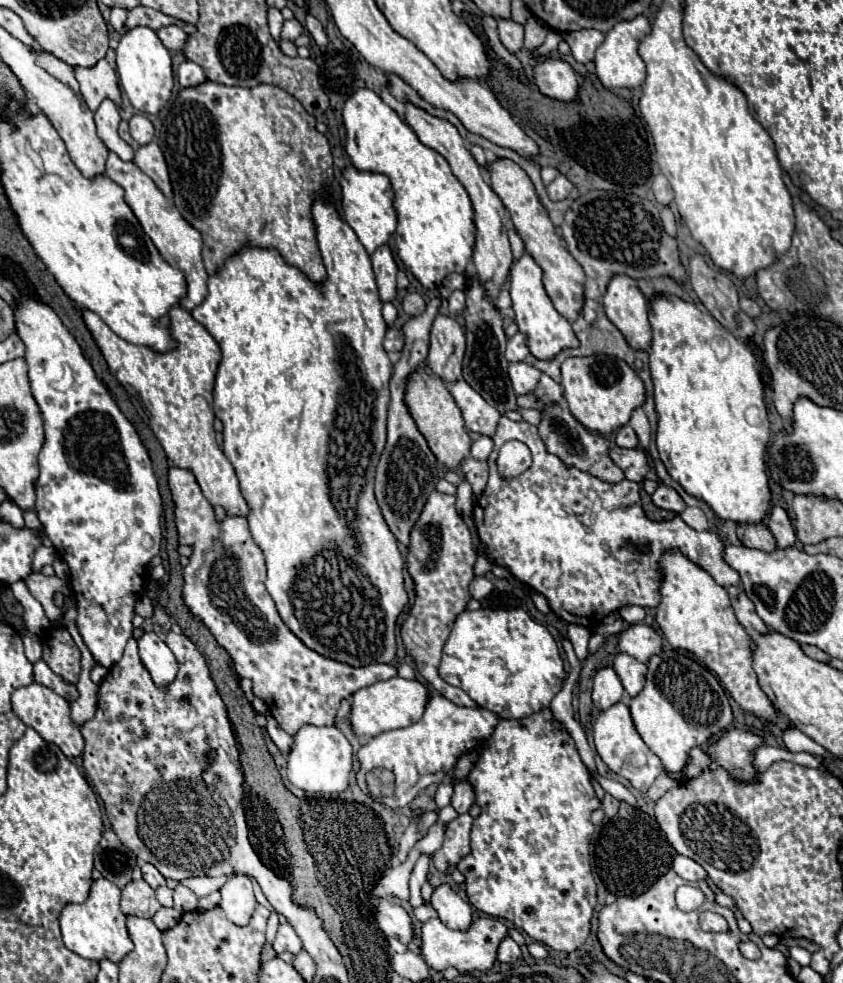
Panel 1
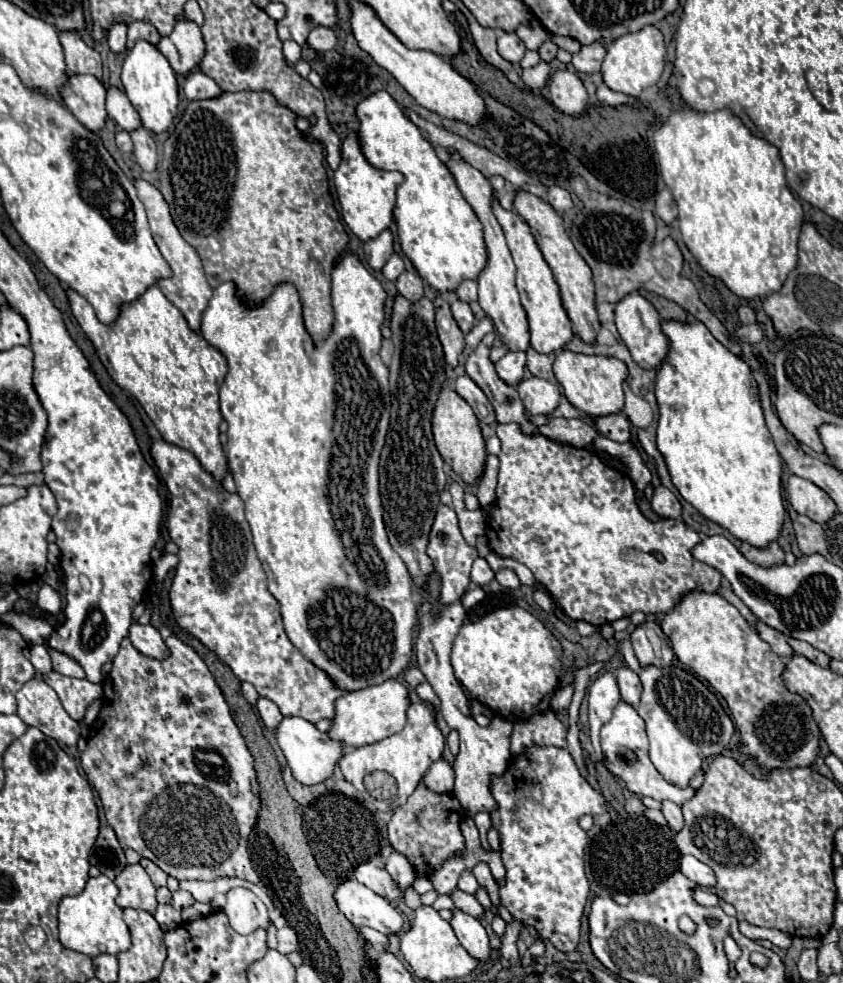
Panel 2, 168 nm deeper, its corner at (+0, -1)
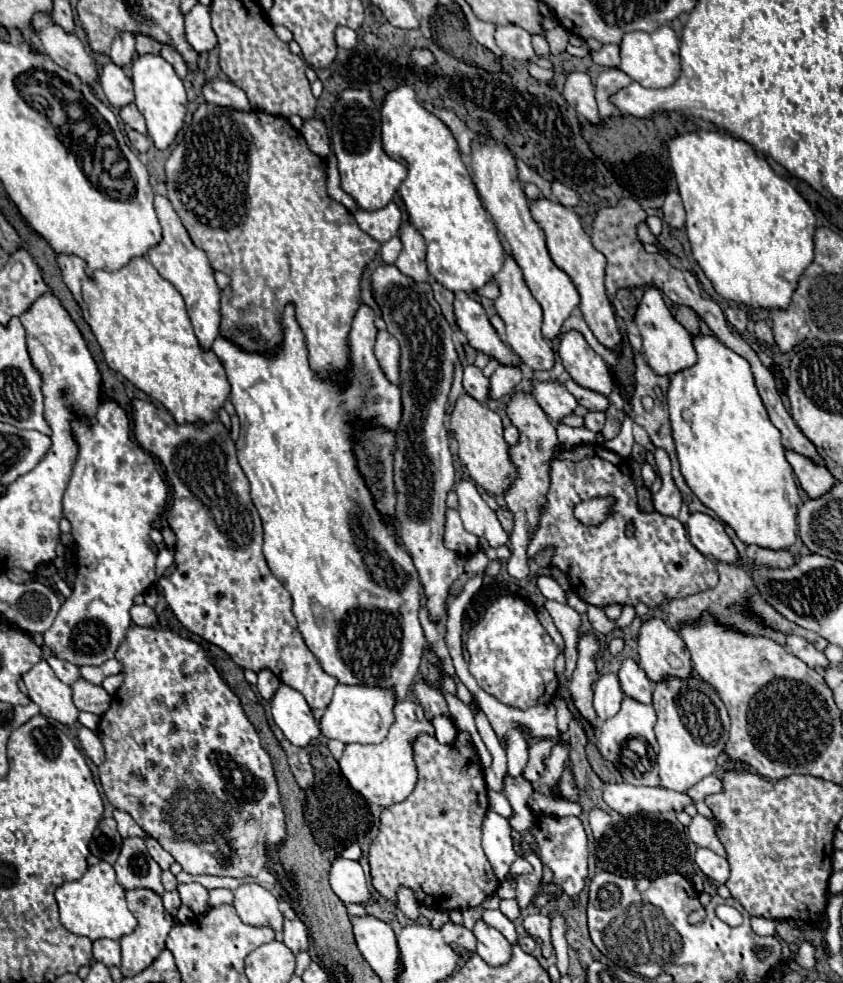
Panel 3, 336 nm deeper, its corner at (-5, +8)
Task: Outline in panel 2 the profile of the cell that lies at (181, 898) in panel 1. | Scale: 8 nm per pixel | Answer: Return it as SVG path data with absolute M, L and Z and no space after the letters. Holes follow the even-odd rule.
M177 889L177 891L173 893L173 901L171 901L171 905L173 905L177 911L181 911L183 907L189 907L189 905L193 905L193 903L195 903L195 899L193 899L193 895L191 895L189 891Z

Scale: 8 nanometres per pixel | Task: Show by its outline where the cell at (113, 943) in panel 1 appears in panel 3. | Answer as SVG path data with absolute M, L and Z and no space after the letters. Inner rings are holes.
M98 862L96 866L88 866L86 874L80 880L74 882L66 882L56 890L56 902L60 908L60 922L66 930L70 930L72 934L78 936L86 936L90 940L98 940L98 938L112 938L118 940L124 934L130 934L136 928L136 918L132 916L132 912L126 906L126 898L124 898L124 888L116 882L116 872L108 862Z

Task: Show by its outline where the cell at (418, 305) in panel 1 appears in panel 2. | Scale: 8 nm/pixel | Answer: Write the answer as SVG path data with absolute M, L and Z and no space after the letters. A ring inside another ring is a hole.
M405 271L399 279L397 279L397 291L399 295L403 295L407 301L415 303L423 297L423 281L419 275Z

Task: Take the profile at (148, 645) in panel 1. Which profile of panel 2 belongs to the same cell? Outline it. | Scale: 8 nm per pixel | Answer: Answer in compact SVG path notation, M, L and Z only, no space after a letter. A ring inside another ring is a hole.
M133 623L129 629L129 639L131 639L133 647L139 653L147 655L149 659L167 659L167 655L171 655L167 651L167 645L165 645L161 633L153 625Z

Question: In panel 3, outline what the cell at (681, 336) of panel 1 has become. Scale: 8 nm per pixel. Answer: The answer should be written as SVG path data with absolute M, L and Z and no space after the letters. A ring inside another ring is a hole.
M696 336L694 346L698 362L692 368L670 376L668 390L670 424L680 460L680 472L700 502L714 510L716 516L726 522L744 544L756 544L768 550L788 550L796 542L798 534L796 510L800 504L800 492L792 466L784 458L782 434L764 410L750 364L714 336Z

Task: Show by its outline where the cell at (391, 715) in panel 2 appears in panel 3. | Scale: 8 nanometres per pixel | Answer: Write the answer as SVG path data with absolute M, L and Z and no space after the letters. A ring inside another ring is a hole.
M338 684L332 696L332 702L326 706L326 712L320 720L320 730L326 738L340 740L342 744L378 744L386 738L388 728L394 722L394 692L386 688L370 686L346 686Z

